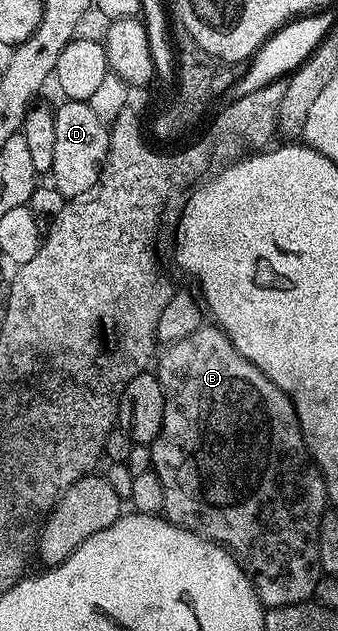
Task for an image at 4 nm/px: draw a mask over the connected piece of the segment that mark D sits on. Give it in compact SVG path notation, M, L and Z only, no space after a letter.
M61 100L60 106L54 109L54 163L50 174L51 184L65 199L82 195L82 191L90 191L94 183L98 183L104 160L108 154L109 126L96 116L87 101Z

